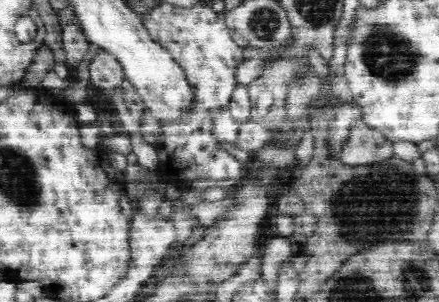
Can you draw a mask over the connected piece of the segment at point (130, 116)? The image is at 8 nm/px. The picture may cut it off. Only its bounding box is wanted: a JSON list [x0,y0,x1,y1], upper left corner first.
[113,77,148,135]

